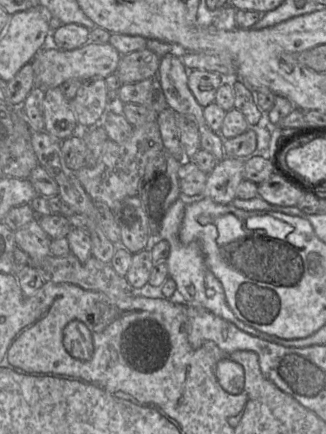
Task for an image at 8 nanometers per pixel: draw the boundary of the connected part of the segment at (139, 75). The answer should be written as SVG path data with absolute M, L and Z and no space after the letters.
M145 48L121 55L115 74L122 84L135 83L157 76L160 57Z

